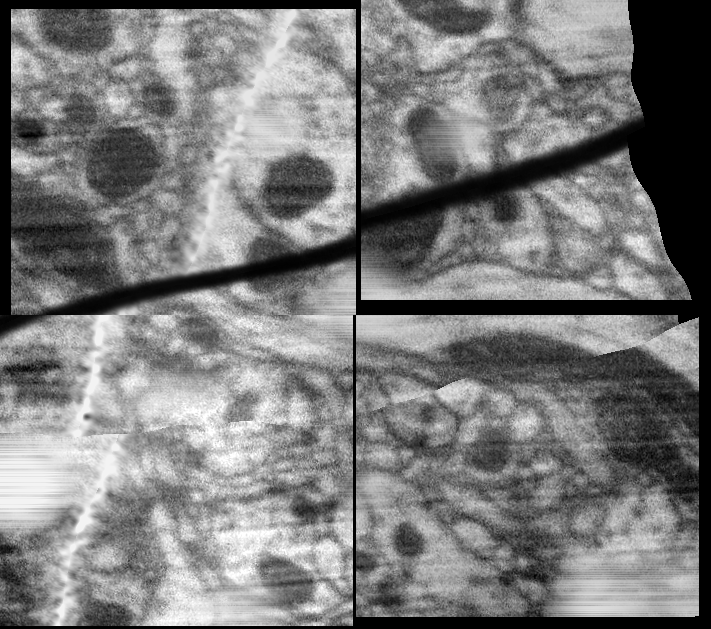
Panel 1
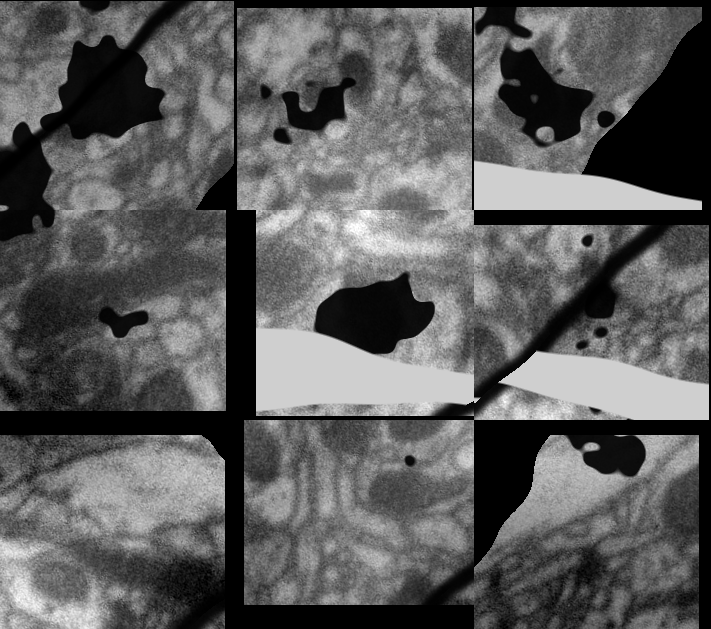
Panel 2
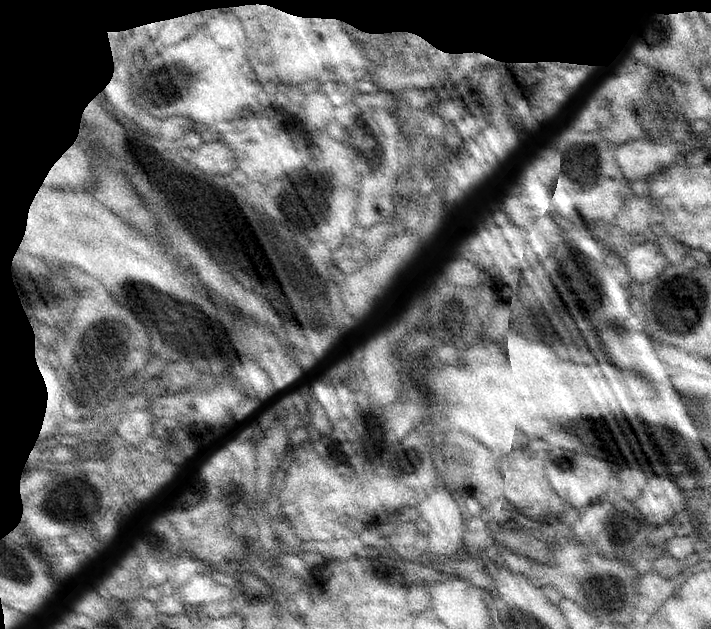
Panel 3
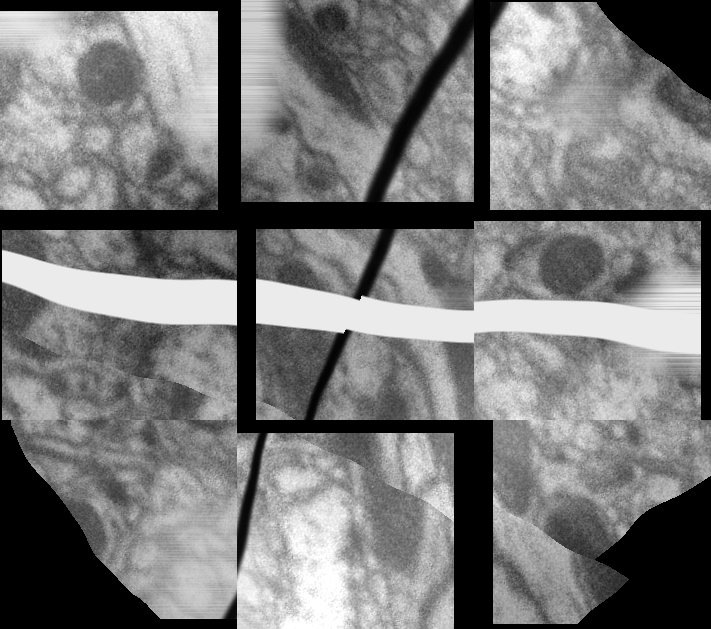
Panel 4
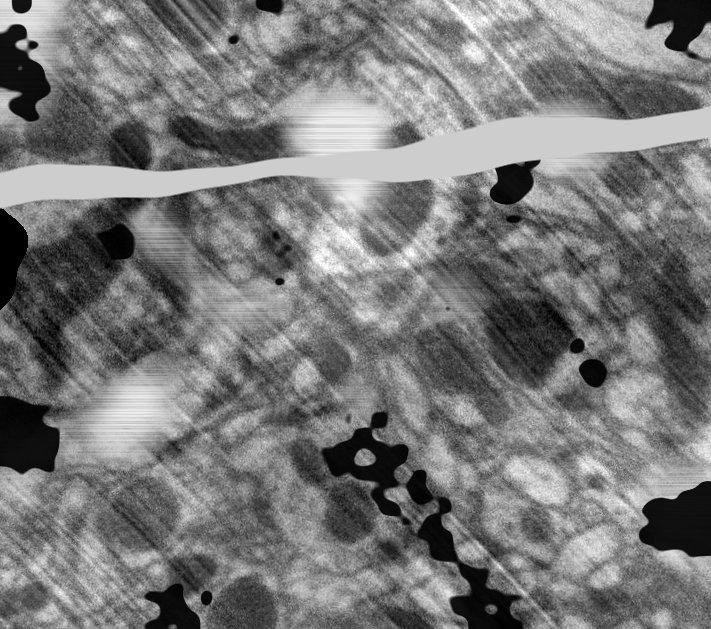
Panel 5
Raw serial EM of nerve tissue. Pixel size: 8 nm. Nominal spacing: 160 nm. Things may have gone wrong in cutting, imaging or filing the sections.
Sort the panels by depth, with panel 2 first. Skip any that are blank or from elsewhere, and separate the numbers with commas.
2, 5, 1, 3, 4

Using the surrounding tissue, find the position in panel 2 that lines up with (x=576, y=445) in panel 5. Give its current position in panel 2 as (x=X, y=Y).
(x=40, y=25)

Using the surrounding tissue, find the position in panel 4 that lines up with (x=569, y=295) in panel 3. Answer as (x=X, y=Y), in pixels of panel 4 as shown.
(x=191, y=141)

